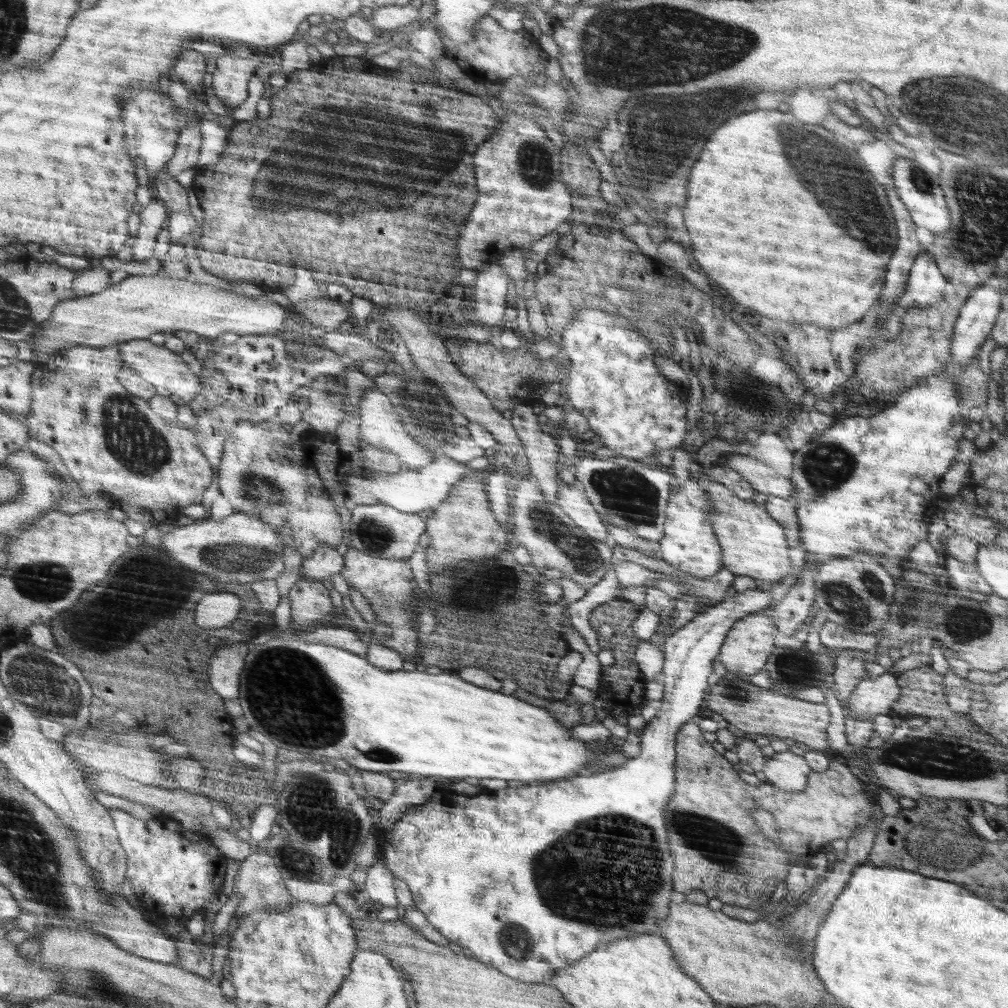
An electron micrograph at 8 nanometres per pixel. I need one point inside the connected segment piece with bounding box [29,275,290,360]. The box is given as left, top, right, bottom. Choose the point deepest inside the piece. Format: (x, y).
(141, 305)

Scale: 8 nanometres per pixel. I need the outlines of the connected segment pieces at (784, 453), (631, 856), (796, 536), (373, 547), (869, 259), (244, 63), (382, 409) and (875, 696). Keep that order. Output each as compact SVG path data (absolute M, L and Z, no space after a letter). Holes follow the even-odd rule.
M761 433L756 441L752 442L749 455L766 463L784 477L790 477L794 470L793 451L788 449L777 433Z
M792 574L792 576L781 580L780 583L760 583L764 590L756 588L755 590L738 592L738 596L733 598L726 597L720 603L711 604L711 607L705 612L697 613L694 619L688 621L688 624L685 624L680 630L673 632L672 635L666 638L663 650L663 670L659 675L664 683L662 705L656 712L656 716L647 721L646 726L643 728L640 754L636 757L630 757L625 764L593 775L578 775L564 780L547 781L541 786L524 784L522 787L499 789L494 792L483 790L478 795L472 796L458 794L446 796L446 790L444 790L442 796L434 794L428 804L413 806L410 812L405 812L398 822L390 826L390 830L374 830L382 860L395 877L406 881L412 894L414 907L421 910L425 917L433 923L433 926L437 927L446 938L456 942L464 949L470 949L474 958L486 963L489 967L497 968L502 971L502 974L510 974L510 978L522 980L522 982L546 982L548 984L548 980L552 980L552 976L556 974L558 968L566 968L566 966L578 962L586 954L594 952L600 944L608 944L608 942L622 940L622 938L634 938L640 932L653 934L656 931L658 922L660 922L656 918L668 916L668 906L670 906L668 902L670 902L670 896L674 892L674 888L672 888L674 856L668 850L668 832L666 832L664 808L670 802L670 798L674 796L674 770L677 762L676 736L678 730L690 719L697 718L696 714L700 704L707 696L708 676L713 672L712 663L717 659L720 647L726 640L730 629L733 628L733 624L746 615L769 608L772 601L772 589L783 585L788 585L791 588L798 579L800 579L799 574ZM608 818L616 818L616 820L620 818L618 820L620 830L616 830L616 822L606 822Z
M768 494L764 506L770 514L774 514L772 518L778 518L778 522L782 522L781 526L785 528L790 547L796 550L802 538L796 503L790 499Z
M376 503L372 505L358 505L347 513L349 517L348 529L351 534L348 536L352 541L352 546L356 550L364 551L367 555L372 555L375 558L408 558L414 554L414 550L418 548L418 540L420 534L424 534L424 524L427 524L418 516L418 514L408 514L396 510L392 506L384 503Z
M758 110L726 122L706 142L700 156L702 162L694 166L694 178L690 178L690 202L684 206L684 222L694 244L694 258L704 274L726 286L736 304L744 304L744 310L752 308L751 313L756 310L762 316L790 324L810 320L810 324L824 330L860 322L882 292L886 264L898 240L886 192L872 174L862 170L863 161L850 158L842 146L834 146L822 126L806 126L794 114L776 110Z
M228 51L217 58L212 93L220 97L228 110L236 113L248 98L248 83L263 57L240 58L236 51Z
M375 385L374 388L366 390L362 394L360 404L360 418L361 418L361 430L360 437L366 438L368 444L372 446L382 446L382 448L388 448L388 450L394 450L402 460L403 466L411 469L419 469L423 466L428 466L430 462L436 460L435 452L431 452L428 448L422 446L422 442L416 442L406 430L404 430L404 420L400 420L401 416L396 412L396 409L392 407L390 398L382 391L378 390Z
M884 673L876 678L867 675L858 682L853 694L850 694L848 706L843 709L848 715L888 714L898 698L900 698L898 679L892 673Z

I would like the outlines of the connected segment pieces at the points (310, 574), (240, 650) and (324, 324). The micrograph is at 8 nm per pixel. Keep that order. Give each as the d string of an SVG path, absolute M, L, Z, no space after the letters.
M319 547L312 556L303 560L302 578L306 581L324 581L338 574L344 567L343 556L336 549Z
M238 642L220 648L224 654L220 654L214 662L212 684L228 700L236 700L240 694L241 675L251 648L250 642Z
M326 295L320 299L300 301L292 305L292 308L303 314L310 326L321 327L328 333L338 331L343 322L350 320L348 311L338 301Z

